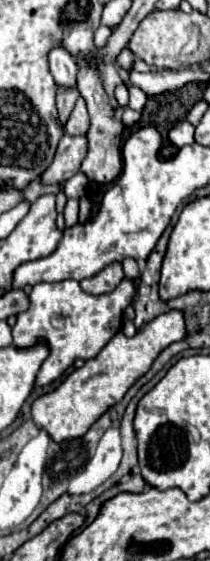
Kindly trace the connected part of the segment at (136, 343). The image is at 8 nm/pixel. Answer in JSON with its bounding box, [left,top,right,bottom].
[32,310,188,442]

